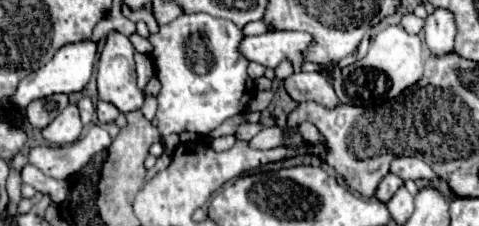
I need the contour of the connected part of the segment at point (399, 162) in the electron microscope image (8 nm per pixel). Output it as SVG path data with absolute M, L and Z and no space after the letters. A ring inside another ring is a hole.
M400 156L394 158L390 164L390 172L394 172L396 176L400 176L402 180L418 180L418 178L426 178L426 180L436 180L438 176L432 172L432 168L422 162L420 158L414 156Z

